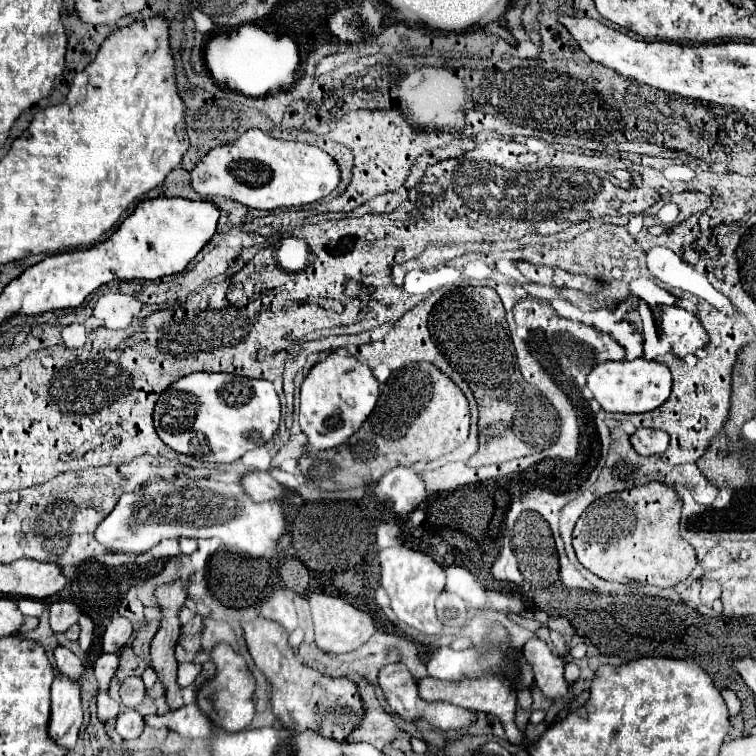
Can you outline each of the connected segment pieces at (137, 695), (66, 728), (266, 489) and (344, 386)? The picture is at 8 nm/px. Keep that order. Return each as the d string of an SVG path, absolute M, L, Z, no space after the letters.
M126 678L120 686L120 698L128 708L136 708L142 702L144 694L146 694L146 688L142 684L142 678Z
M56 674L52 682L52 718L50 718L50 738L66 748L74 748L78 730L82 726L82 698L78 680Z
M248 472L246 476L242 476L242 490L254 502L278 500L284 494L284 486L278 484L268 472Z
M334 352L326 360L312 366L300 386L300 428L306 434L306 452L328 450L344 444L362 422L370 416L378 402L378 380L372 376L366 364L360 364L354 356Z

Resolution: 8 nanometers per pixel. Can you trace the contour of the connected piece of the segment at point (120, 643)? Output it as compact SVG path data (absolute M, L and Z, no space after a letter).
M114 616L112 624L106 628L102 636L102 650L110 654L118 654L132 636L132 622L122 616Z

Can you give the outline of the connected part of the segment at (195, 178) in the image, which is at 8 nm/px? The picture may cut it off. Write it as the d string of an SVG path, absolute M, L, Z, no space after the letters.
M258 128L244 132L234 144L212 148L190 172L192 188L202 198L224 196L256 210L274 210L302 206L328 196L340 182L340 170L324 150L302 144L276 140Z

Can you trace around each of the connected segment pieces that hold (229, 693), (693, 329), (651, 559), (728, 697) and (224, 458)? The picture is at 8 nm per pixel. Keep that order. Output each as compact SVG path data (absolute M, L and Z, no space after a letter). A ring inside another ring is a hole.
M218 644L210 658L216 662L218 666L218 674L212 682L208 682L206 686L200 688L198 692L198 706L204 710L204 714L218 726L226 728L226 730L244 730L250 726L252 718L254 718L254 676L248 670L244 658L240 654L236 654L230 644Z
M664 306L662 314L664 314L664 322L662 322L664 332L668 336L676 336L678 340L674 344L674 354L678 358L694 354L696 350L708 344L708 334L694 314L682 308L670 308L670 306Z
M648 482L608 494L592 502L576 522L572 536L576 556L584 568L604 580L634 580L658 588L676 586L684 582L698 564L696 558L690 558L690 552L696 556L694 548L681 536L680 512L682 500L678 492L664 482ZM620 540L626 540L626 544L620 544ZM682 552L688 554L688 558L682 558ZM666 554L670 556L666 558Z
M724 690L724 692L722 692L722 698L724 698L726 706L728 706L730 716L732 716L732 718L738 716L738 714L740 714L740 700L738 700L738 696L736 696L732 690Z
M194 372L178 382L170 384L158 398L154 406L154 428L160 440L170 446L174 452L188 454L200 462L210 464L230 464L242 458L246 452L264 446L280 422L280 400L268 380L250 380L226 372Z

